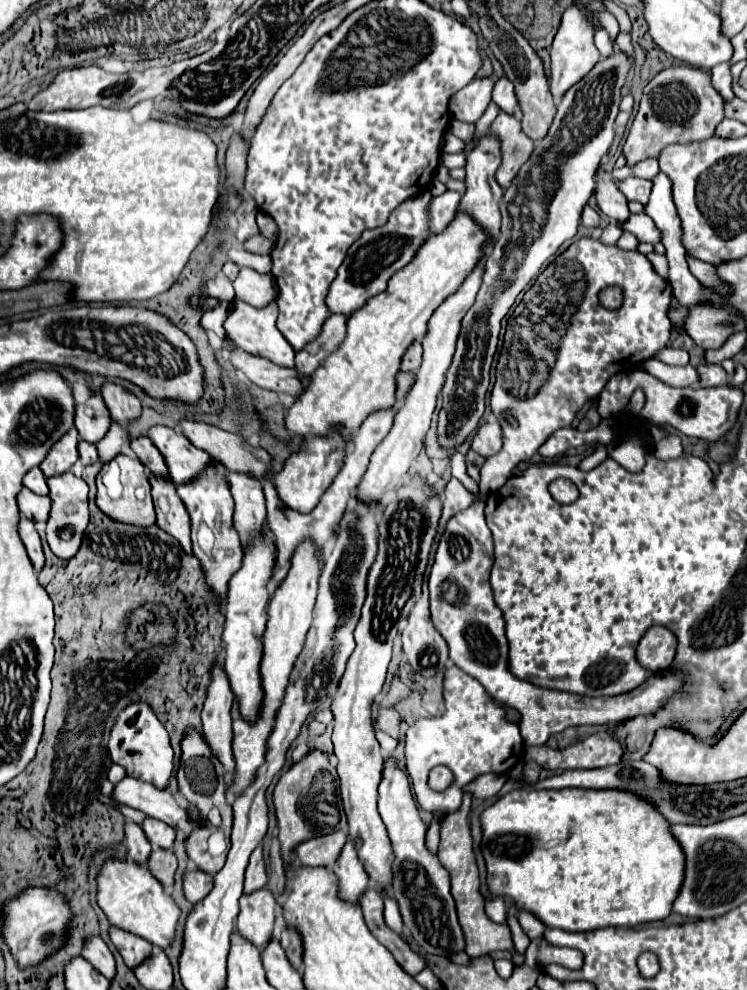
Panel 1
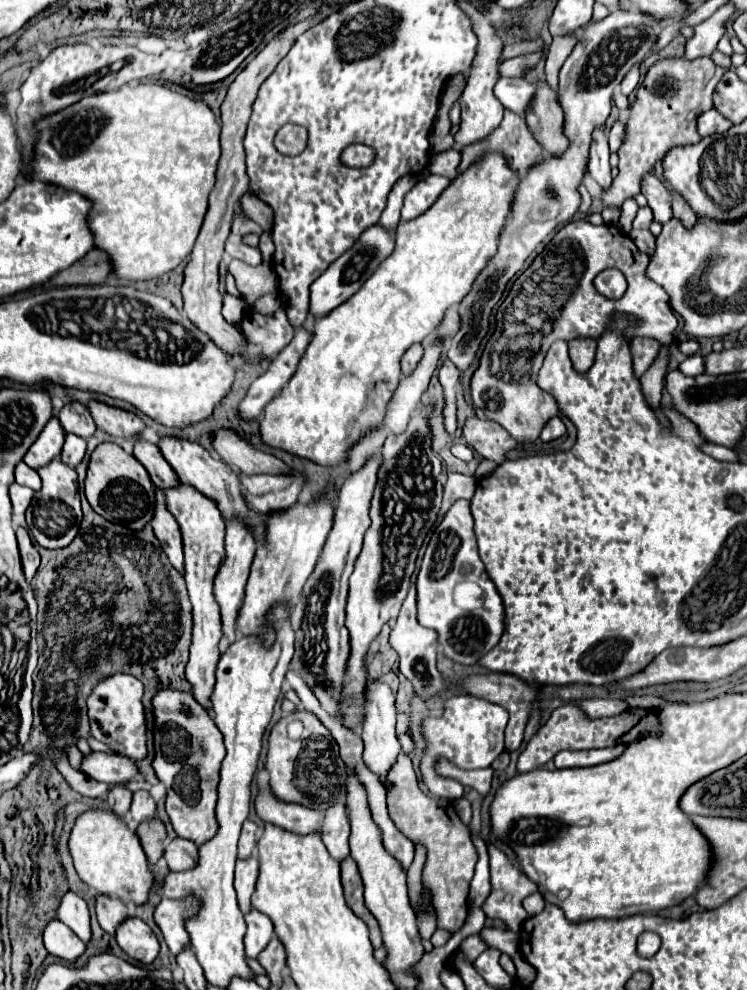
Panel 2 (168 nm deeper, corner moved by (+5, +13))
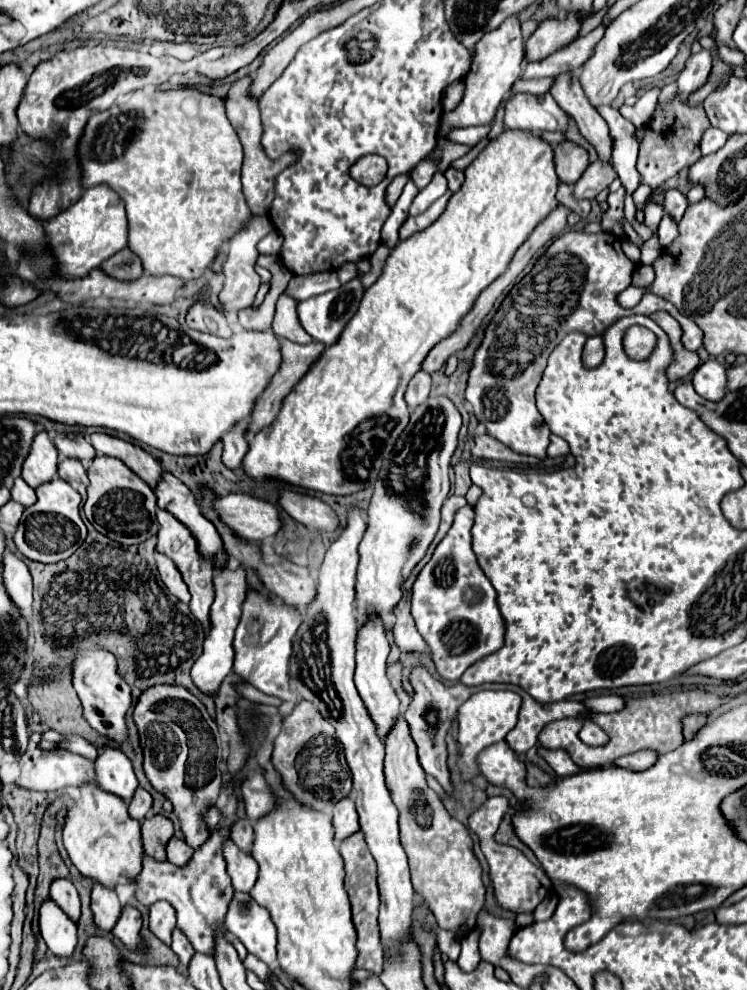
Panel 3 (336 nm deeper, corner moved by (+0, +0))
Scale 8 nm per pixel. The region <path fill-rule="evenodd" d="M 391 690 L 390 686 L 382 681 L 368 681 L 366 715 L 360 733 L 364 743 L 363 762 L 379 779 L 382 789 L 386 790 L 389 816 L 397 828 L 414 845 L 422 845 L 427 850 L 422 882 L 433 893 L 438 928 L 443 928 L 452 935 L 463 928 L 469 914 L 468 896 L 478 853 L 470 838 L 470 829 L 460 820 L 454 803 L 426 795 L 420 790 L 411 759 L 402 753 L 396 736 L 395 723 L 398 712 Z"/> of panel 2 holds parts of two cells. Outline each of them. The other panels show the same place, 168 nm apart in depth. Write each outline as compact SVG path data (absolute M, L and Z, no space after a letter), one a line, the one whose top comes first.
M368 681L367 687L367 703L366 715L361 725L361 738L364 743L364 751L362 754L363 762L370 772L376 775L379 779L382 789L390 790L391 782L388 780L391 768L397 763L401 744L396 736L395 723L398 712L395 706L395 697L390 686L382 681Z
M399 753L397 763L388 775L392 785L386 793L389 816L406 838L427 850L422 882L433 893L438 928L443 928L452 935L463 928L469 914L468 896L478 853L470 838L470 829L460 820L454 803L424 794L419 788L415 772L411 759L405 753Z

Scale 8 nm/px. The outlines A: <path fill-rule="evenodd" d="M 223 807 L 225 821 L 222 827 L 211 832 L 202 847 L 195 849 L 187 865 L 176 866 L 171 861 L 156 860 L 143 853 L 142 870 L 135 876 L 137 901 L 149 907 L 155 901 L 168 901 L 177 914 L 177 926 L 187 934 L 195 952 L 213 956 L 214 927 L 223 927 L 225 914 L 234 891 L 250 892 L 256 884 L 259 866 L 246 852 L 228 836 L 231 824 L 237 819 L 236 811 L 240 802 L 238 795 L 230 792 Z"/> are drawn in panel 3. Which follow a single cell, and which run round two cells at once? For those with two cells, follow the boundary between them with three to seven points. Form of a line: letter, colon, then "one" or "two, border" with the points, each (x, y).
A: two, border (227, 834), (220, 842), (220, 854), (223, 857), (230, 882), (235, 890)

